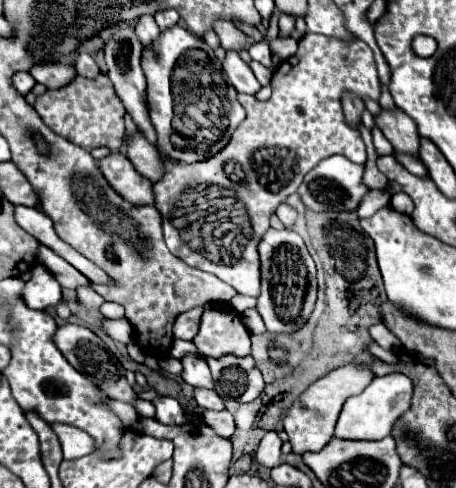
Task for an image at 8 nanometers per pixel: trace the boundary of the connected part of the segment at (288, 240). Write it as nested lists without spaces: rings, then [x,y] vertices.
[[[268,229],[258,245],[260,253],[260,295],[256,309],[272,333],[292,333],[310,317],[316,303],[316,267],[302,241],[292,229]]]

